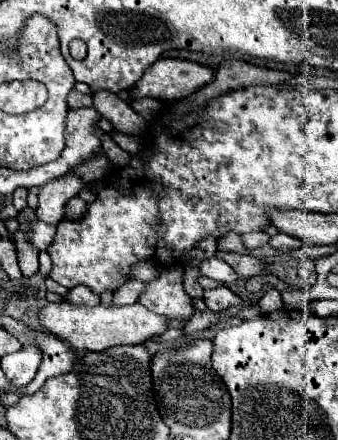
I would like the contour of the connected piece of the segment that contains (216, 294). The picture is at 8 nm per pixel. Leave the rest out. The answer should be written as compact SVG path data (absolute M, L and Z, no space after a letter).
M217 286L217 288L213 288L213 290L205 290L203 302L207 304L209 310L221 312L221 310L227 310L227 308L231 308L231 306L241 304L241 298L239 298L237 294L233 294L227 286Z

